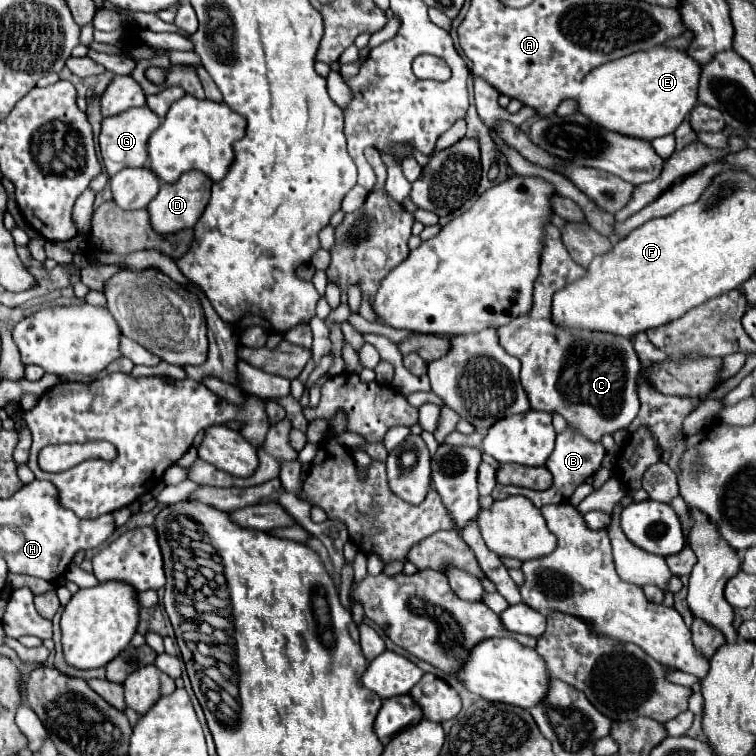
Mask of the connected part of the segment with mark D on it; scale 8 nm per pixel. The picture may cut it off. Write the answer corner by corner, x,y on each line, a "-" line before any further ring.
193,170
189,174
183,174
177,182
173,184
163,184
159,194
149,202
149,214
151,214
151,226
153,230
157,230
159,234
173,234
177,230
183,228
193,228
197,218
201,218
207,202
209,202
209,194
211,194
211,178
201,174
199,170

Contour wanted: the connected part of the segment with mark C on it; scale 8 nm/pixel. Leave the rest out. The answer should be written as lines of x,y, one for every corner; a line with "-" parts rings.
553,224
545,226
543,232
543,250
541,250
541,270
535,280
535,292
533,292
533,306
527,314
521,314
513,322
499,326
499,342
501,346
521,360
521,386
529,398
529,404
533,410
543,412
557,412
567,420
567,426
575,432
583,434
591,442
599,442
603,434
613,434
617,430
625,430
631,420
637,416
639,402
637,402
637,380
641,362
633,350
633,342
627,338
609,338
609,334
593,334
583,330
557,330
549,322
549,306
551,298
557,290
561,290
565,284
581,278
585,274
585,268
579,266
573,258
569,258
563,242
561,232

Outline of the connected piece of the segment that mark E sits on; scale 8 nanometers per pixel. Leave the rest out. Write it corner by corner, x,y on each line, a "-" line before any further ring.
655,46
641,54
629,54
591,70
583,78
577,112
605,130
651,142
657,136
673,134
693,110
699,72
699,64
681,50

